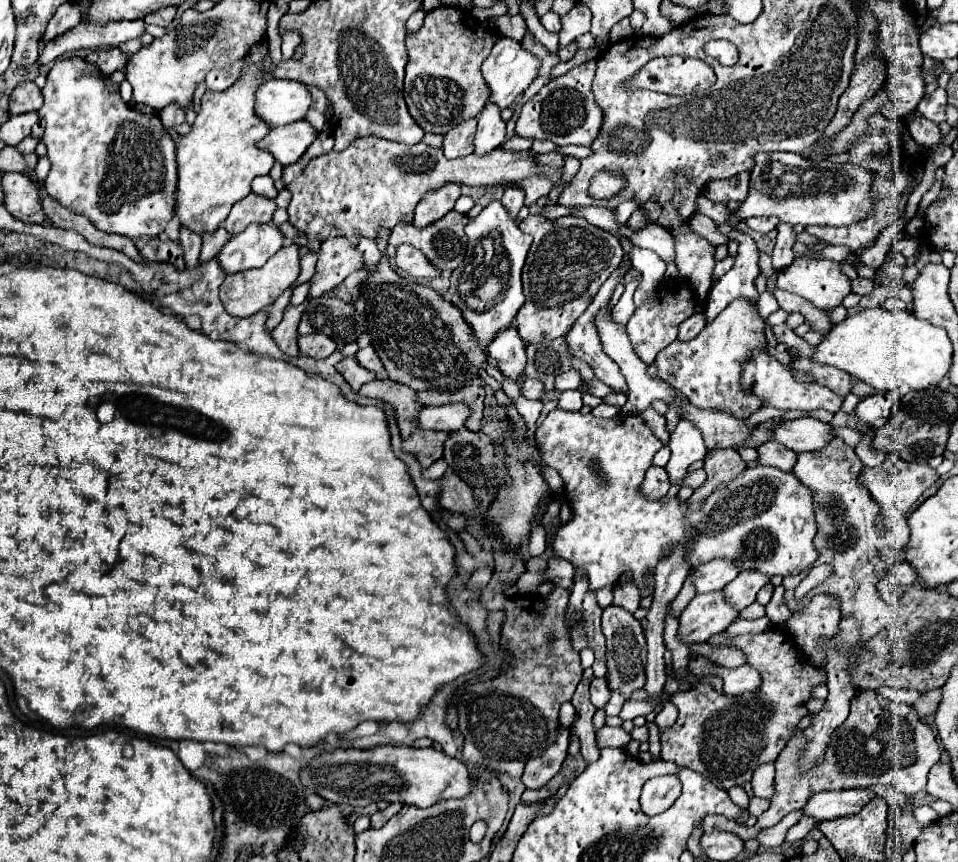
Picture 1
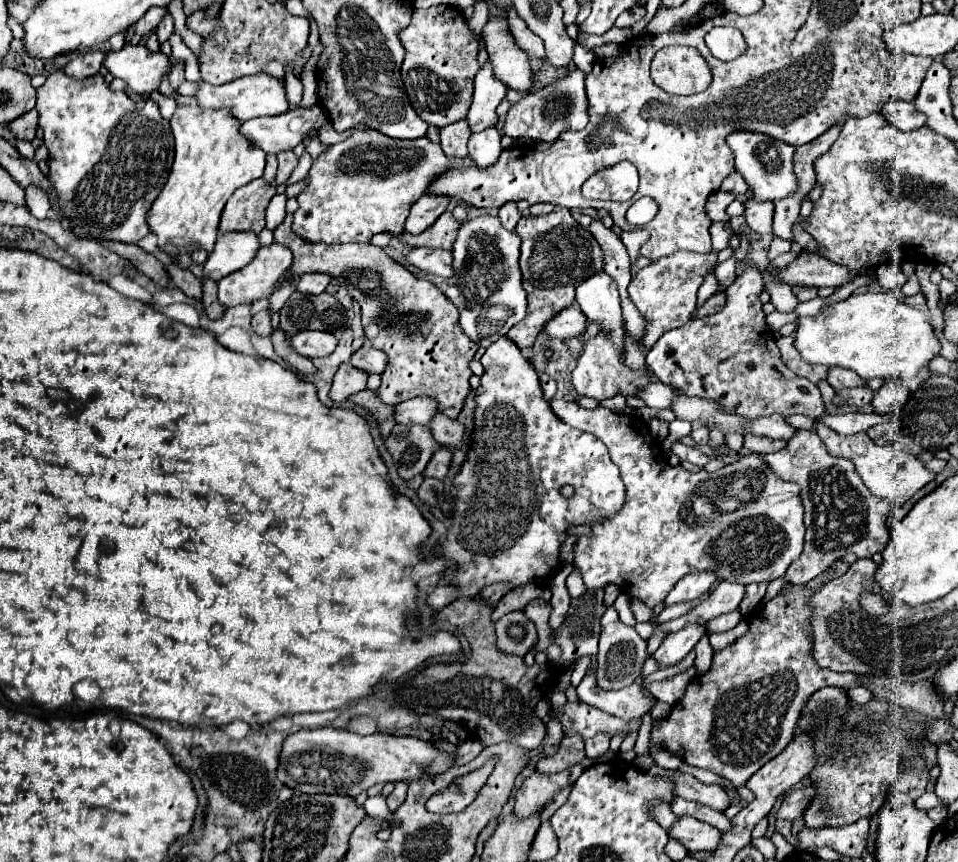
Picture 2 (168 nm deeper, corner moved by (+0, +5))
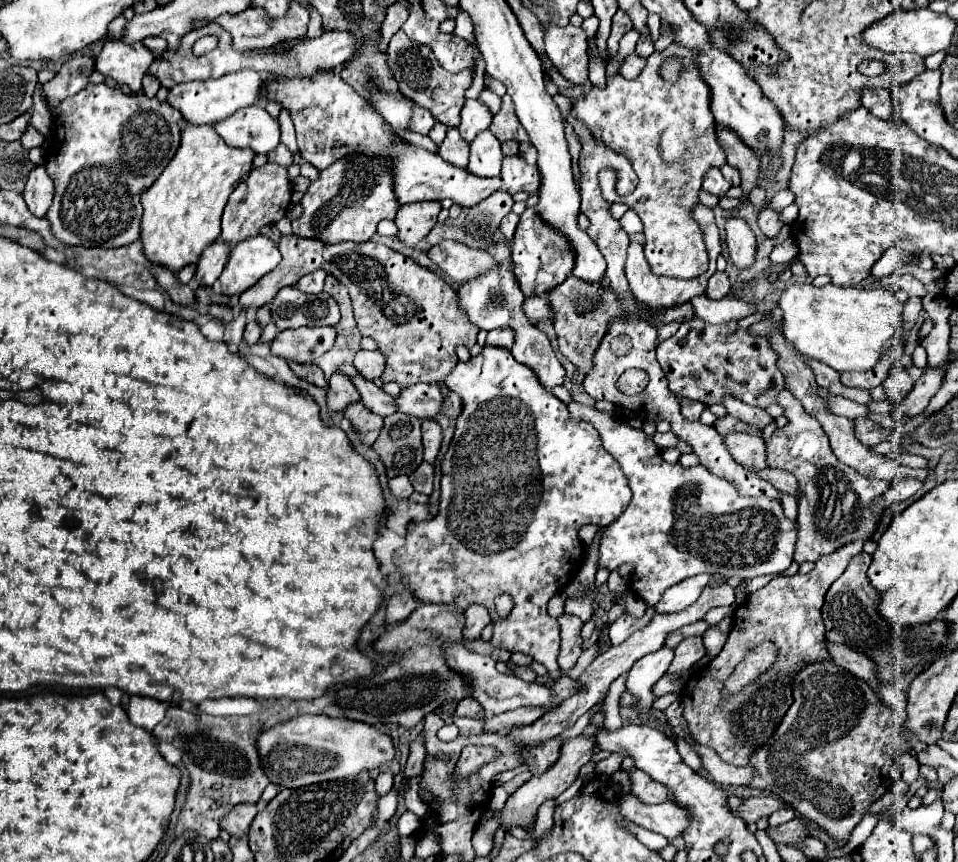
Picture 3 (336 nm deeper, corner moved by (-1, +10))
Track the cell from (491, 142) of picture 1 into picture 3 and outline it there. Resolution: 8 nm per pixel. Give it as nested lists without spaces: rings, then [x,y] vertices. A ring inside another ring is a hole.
[[[486,129],[484,133],[476,135],[474,143],[470,145],[470,163],[468,171],[478,177],[496,177],[500,173],[502,165],[502,151],[500,151],[500,141],[492,137],[492,133]]]

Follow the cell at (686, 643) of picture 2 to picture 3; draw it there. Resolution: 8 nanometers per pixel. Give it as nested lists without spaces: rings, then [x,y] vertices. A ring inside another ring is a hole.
[[[662,647],[656,653],[648,653],[646,657],[638,659],[634,667],[628,671],[626,691],[632,693],[640,709],[648,709],[654,703],[652,687],[666,673],[670,661],[672,661],[672,649]]]

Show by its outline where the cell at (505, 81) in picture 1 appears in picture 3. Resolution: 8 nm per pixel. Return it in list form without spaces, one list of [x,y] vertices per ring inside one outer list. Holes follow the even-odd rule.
[[[468,99],[460,113],[458,131],[460,131],[462,139],[470,145],[480,131],[490,127],[490,121],[492,121],[490,109],[484,103],[480,103],[478,99]]]

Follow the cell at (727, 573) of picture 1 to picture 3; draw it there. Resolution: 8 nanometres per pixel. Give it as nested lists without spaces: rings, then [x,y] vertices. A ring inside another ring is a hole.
[[[696,575],[696,577],[688,577],[676,585],[672,585],[672,589],[668,589],[668,593],[664,593],[664,597],[654,605],[656,613],[676,613],[686,609],[688,605],[692,605],[696,601],[696,597],[700,597],[704,585],[710,581],[710,575]]]

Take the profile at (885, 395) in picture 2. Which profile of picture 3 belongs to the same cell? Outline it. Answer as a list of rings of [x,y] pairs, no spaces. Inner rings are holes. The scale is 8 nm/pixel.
[[[894,361],[890,367],[890,375],[884,381],[888,403],[898,405],[912,391],[912,387],[914,387],[914,381],[912,381],[910,373],[906,371],[906,367],[902,365],[902,361]]]

